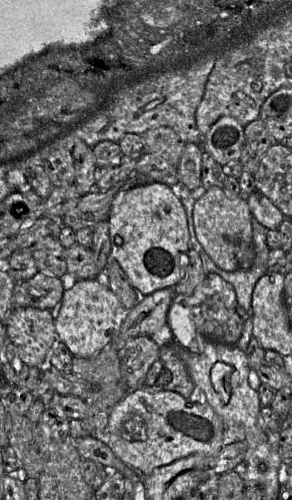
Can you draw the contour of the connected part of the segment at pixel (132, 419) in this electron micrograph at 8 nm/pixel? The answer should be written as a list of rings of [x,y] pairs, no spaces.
[[[155,386],[130,390],[110,413],[104,434],[114,455],[141,475],[192,454],[216,455],[225,445],[224,423],[211,406]]]

